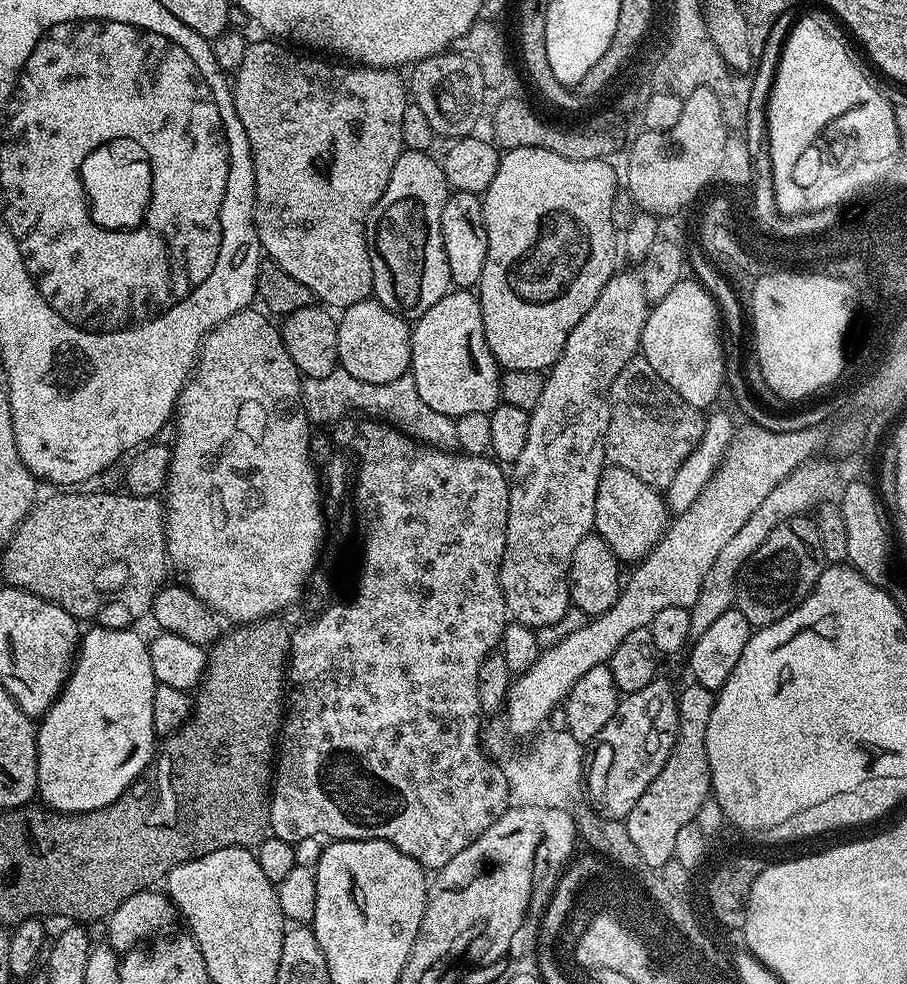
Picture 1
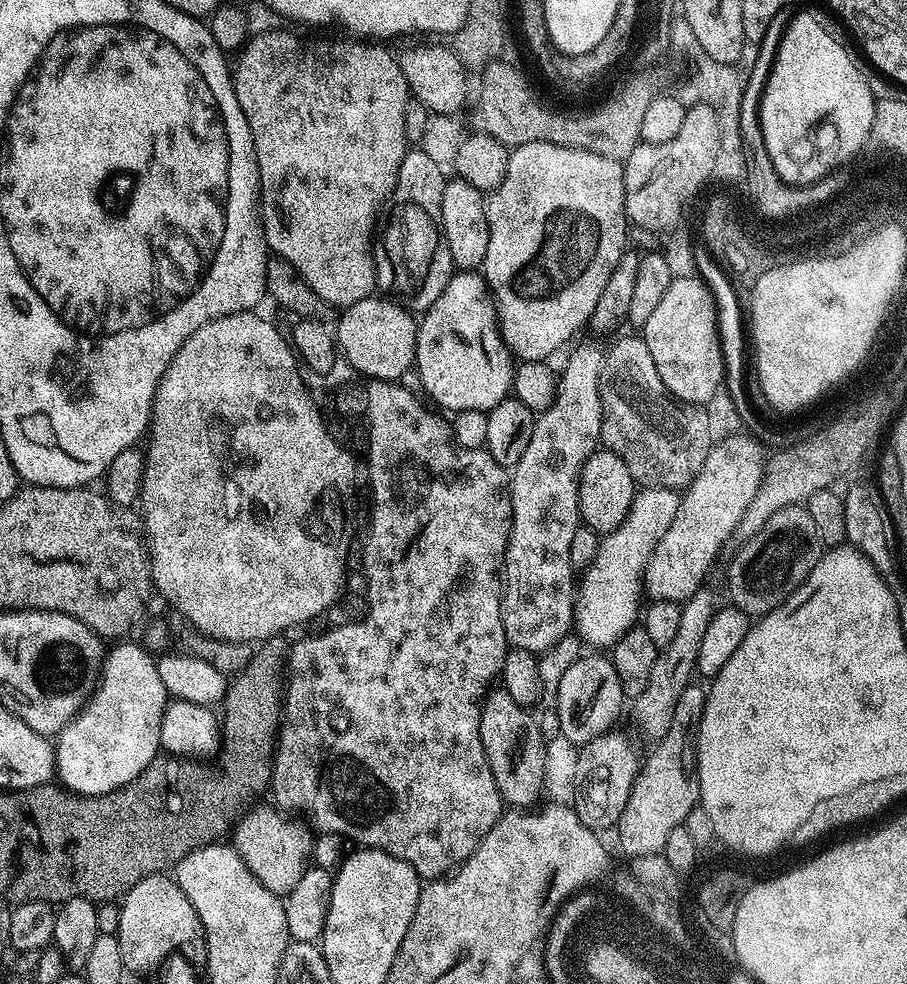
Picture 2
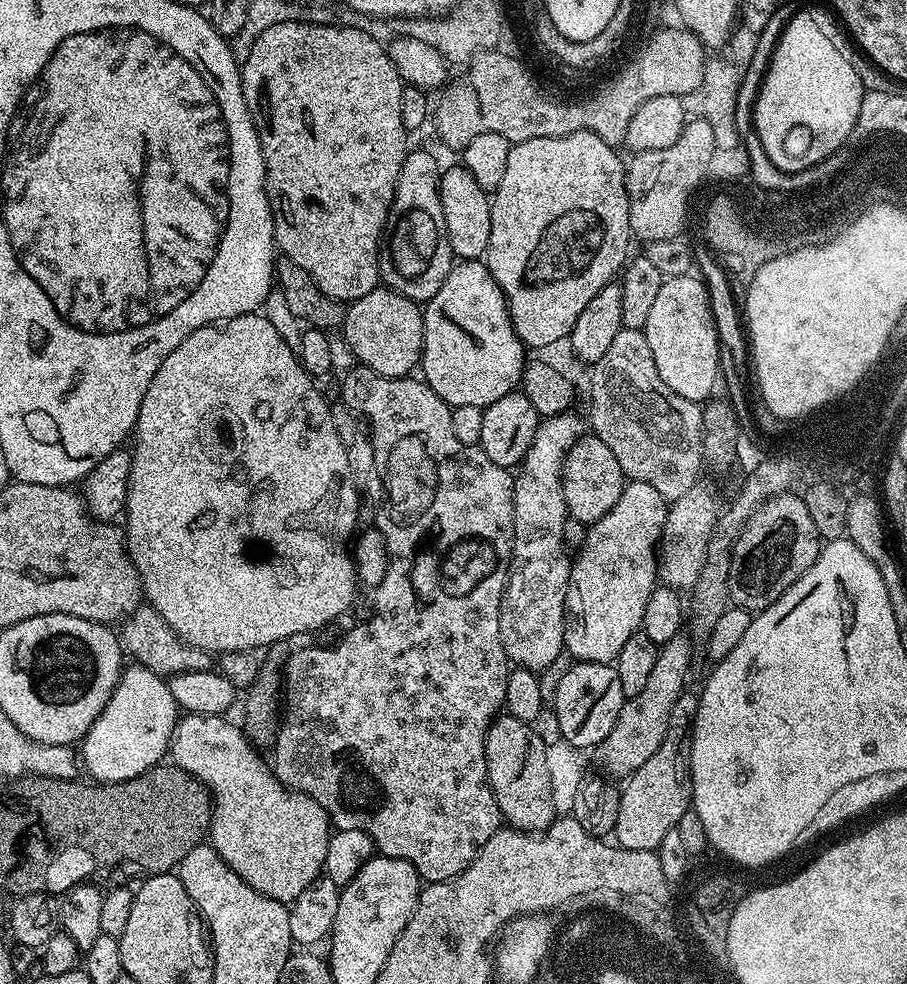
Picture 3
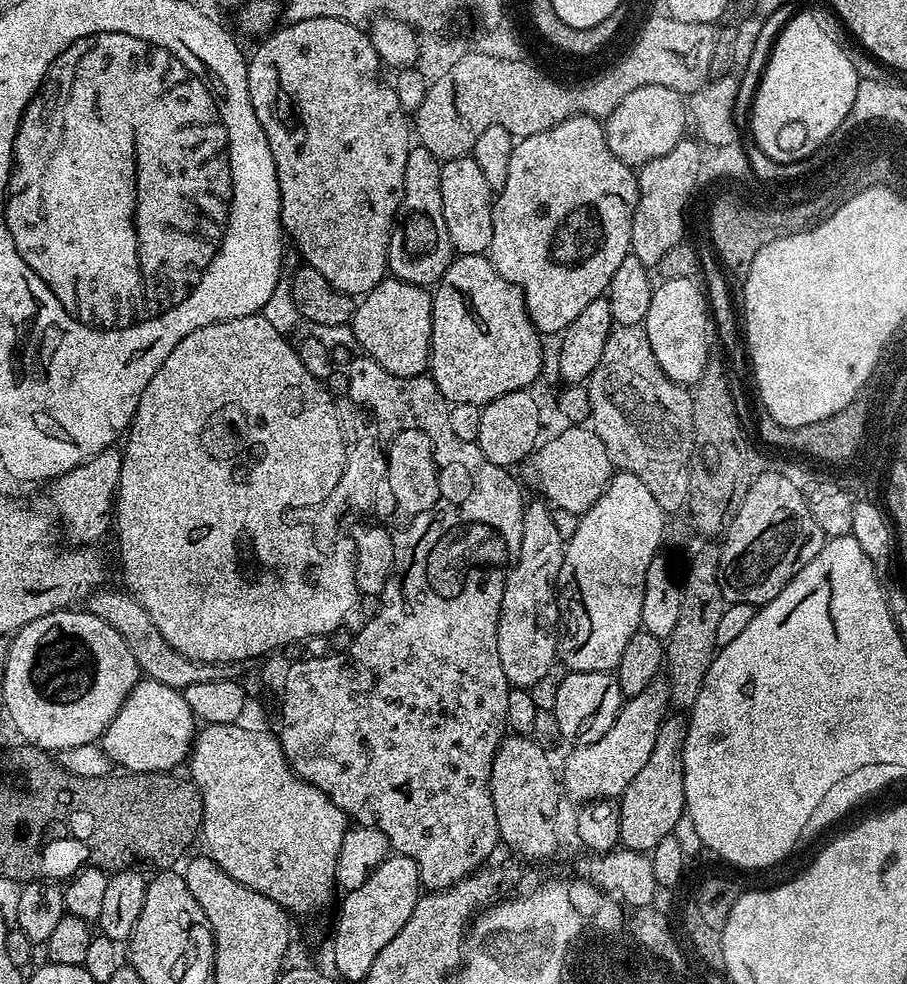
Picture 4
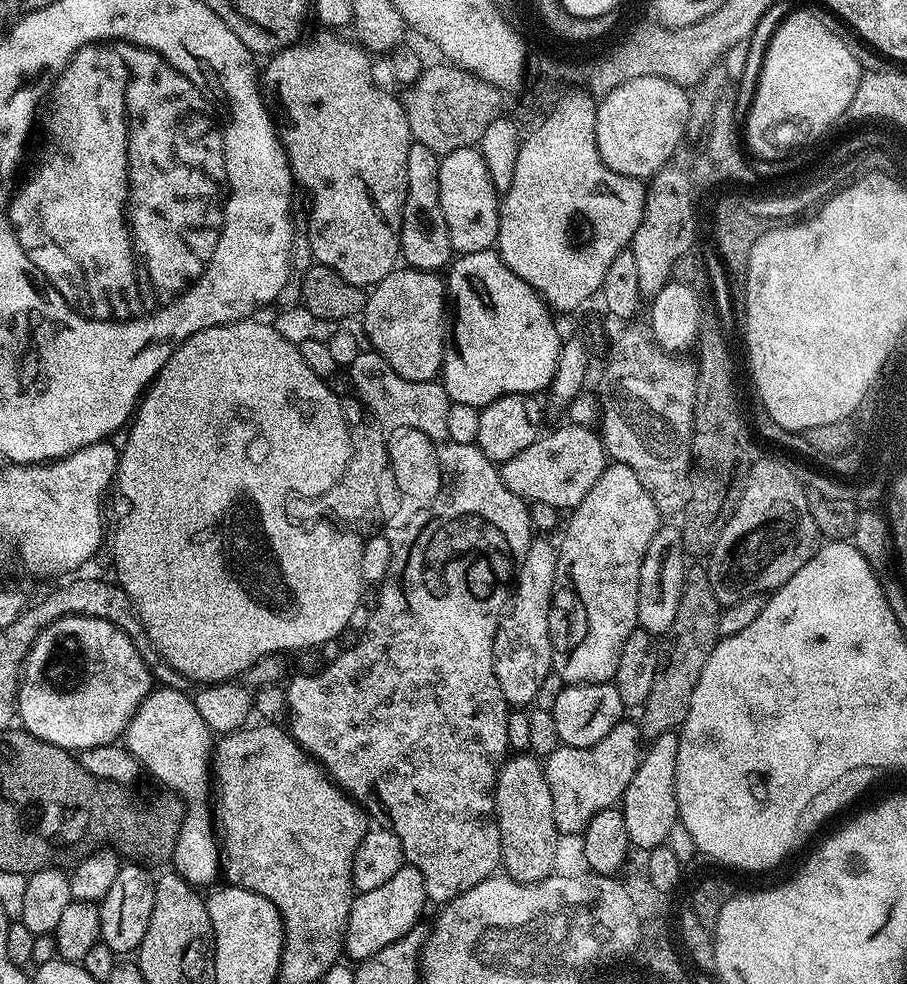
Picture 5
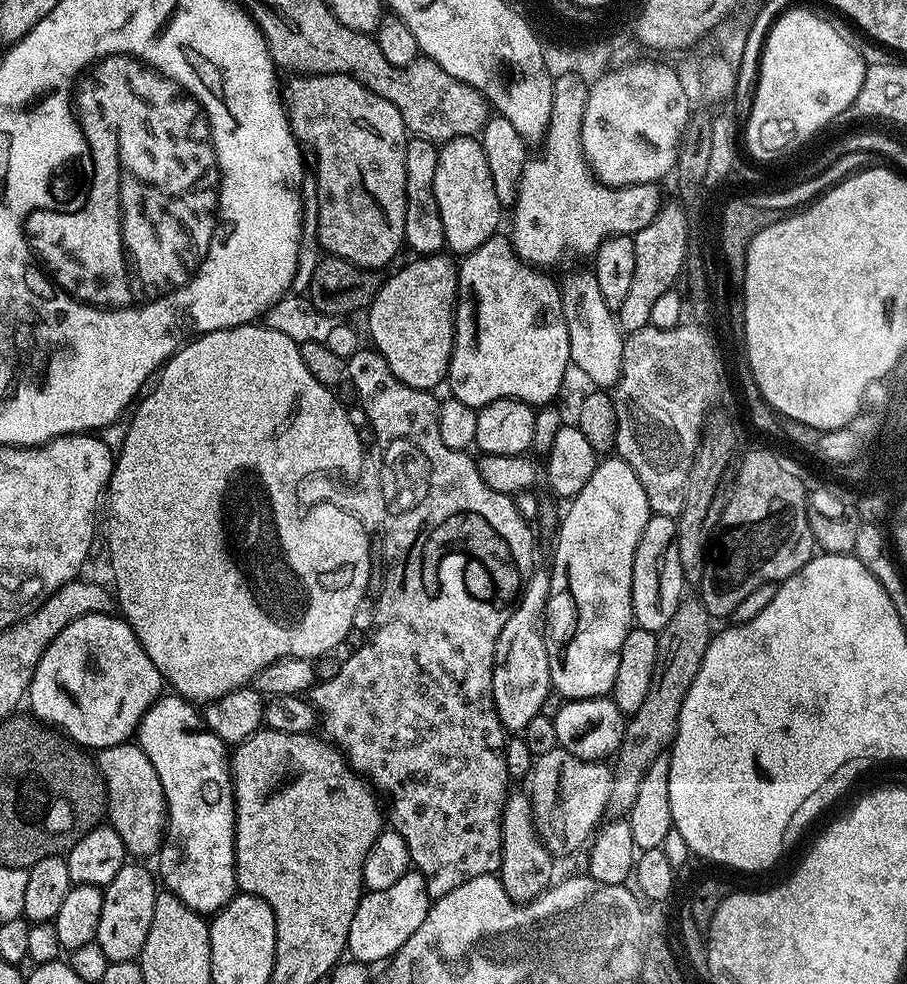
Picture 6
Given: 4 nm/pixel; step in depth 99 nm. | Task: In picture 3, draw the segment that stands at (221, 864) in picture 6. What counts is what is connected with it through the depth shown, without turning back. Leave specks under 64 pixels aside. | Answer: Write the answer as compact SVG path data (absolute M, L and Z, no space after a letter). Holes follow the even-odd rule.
M138 663L125 667L120 676L118 686L106 702L102 714L90 726L90 730L84 736L78 748L78 756L82 766L88 770L91 779L96 782L113 784L119 780L129 780L138 774L142 774L147 768L153 768L155 764L165 759L172 743L172 736L176 732L178 709L174 702L174 694L170 694L168 680L165 677L146 670Z

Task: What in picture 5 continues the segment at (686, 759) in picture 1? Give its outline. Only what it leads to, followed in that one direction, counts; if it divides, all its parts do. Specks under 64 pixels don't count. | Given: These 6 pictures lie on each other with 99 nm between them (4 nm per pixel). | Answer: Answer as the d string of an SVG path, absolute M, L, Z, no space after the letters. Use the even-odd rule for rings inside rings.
M675 731L666 732L647 745L641 755L630 786L626 786L622 797L622 811L626 818L628 843L633 849L647 850L665 843L670 834L670 826L678 823L680 811L676 801L676 759L678 758L679 735Z

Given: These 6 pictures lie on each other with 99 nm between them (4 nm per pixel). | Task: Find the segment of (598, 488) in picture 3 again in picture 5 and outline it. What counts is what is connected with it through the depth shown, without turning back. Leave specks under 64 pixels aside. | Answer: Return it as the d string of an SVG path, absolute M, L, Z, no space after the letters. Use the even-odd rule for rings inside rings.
M564 422L561 428L552 433L541 435L534 445L540 453L538 468L530 474L531 482L505 481L506 490L528 499L531 502L550 502L550 506L561 510L577 508L590 494L590 486L598 482L606 467L604 441L593 429L583 428L571 422Z

